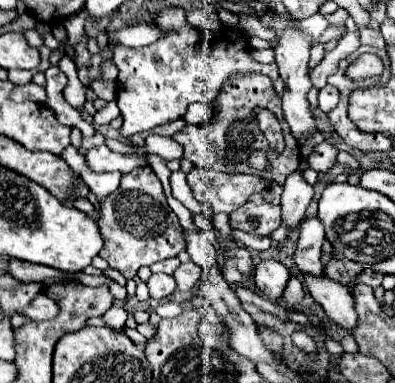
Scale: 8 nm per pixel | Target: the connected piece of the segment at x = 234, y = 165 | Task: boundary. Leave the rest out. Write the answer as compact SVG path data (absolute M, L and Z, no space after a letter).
M240 75L232 83L226 83L214 103L214 117L206 125L188 125L184 131L176 133L174 139L184 147L184 159L192 161L198 167L214 171L232 171L232 173L254 173L244 159L248 159L254 149L270 149L266 137L258 129L258 123L252 117L252 109L262 107L272 111L282 125L286 125L280 97L276 95L272 81L264 75Z

